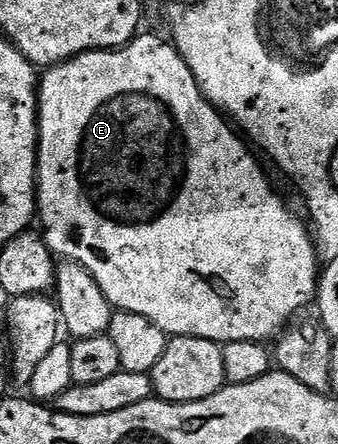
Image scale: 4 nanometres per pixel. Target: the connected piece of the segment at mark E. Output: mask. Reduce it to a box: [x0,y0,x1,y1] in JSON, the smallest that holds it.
[37,36,319,346]

